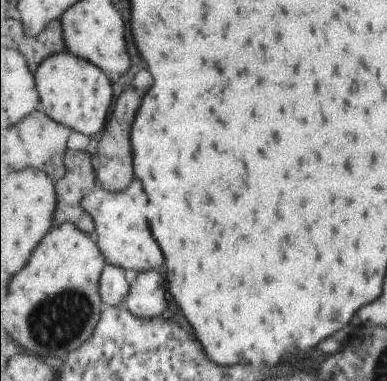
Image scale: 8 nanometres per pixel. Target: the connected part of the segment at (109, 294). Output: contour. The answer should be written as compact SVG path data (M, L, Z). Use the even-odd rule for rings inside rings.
M107 264L100 284L101 298L105 305L124 304L132 286L132 274L120 266Z

